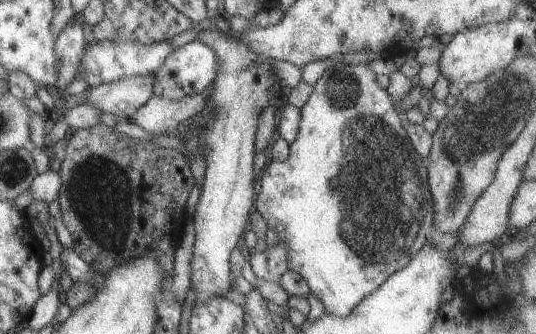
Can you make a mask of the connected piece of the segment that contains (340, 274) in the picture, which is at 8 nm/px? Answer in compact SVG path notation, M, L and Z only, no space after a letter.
M343 58L341 61L326 69L313 85L314 91L301 109L301 124L297 138L289 144L288 159L273 161L262 170L257 183L258 192L254 205L254 210L258 210L266 220L268 229L274 229L278 235L278 241L288 248L287 269L300 273L309 285L311 293L314 293L324 305L325 311L335 316L347 316L363 297L382 285L392 273L404 267L427 243L434 217L433 197L426 162L417 153L416 148L412 147L412 142L406 135L402 116L394 109L393 99L376 82L376 75L370 71L369 65L346 64Z

